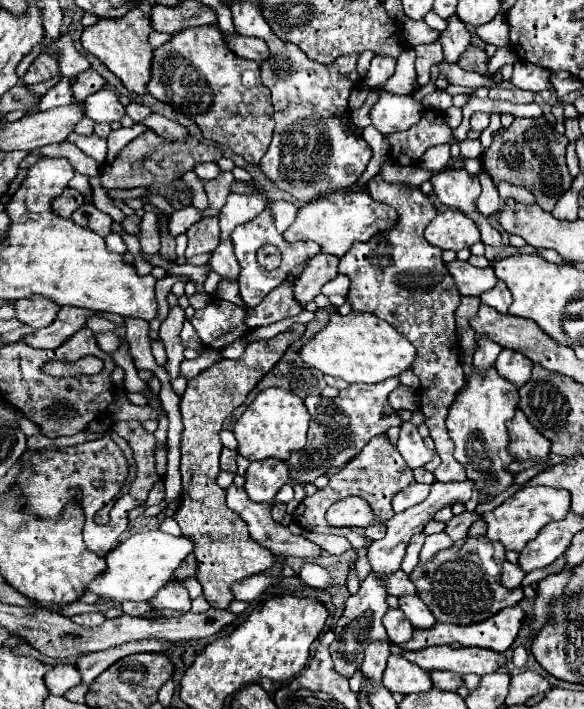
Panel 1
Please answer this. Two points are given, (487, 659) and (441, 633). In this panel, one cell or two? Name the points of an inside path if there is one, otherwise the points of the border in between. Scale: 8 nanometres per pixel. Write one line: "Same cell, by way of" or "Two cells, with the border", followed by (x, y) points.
Two cells, with the border (462, 647), (487, 648), (490, 650), (495, 650), (499, 653), (503, 653)

